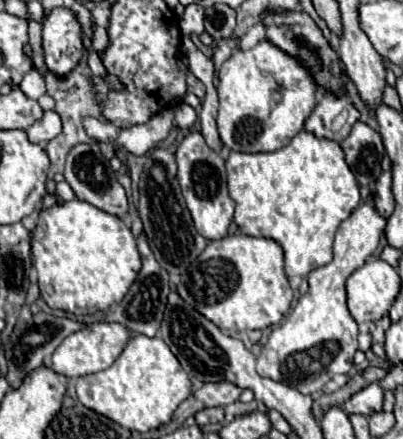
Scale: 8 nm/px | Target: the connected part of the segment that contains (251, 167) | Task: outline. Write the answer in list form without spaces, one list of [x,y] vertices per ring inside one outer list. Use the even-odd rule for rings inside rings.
[[[303,129],[291,139],[289,145],[285,145],[279,151],[271,151],[271,153],[231,151],[225,165],[229,177],[229,195],[237,203],[235,223],[245,235],[269,237],[283,247],[287,277],[295,277],[295,275],[305,277],[309,271],[331,263],[335,231],[339,223],[345,221],[351,215],[351,211],[361,203],[359,185],[345,161],[345,153],[339,143],[319,139],[313,133],[307,133]]]

